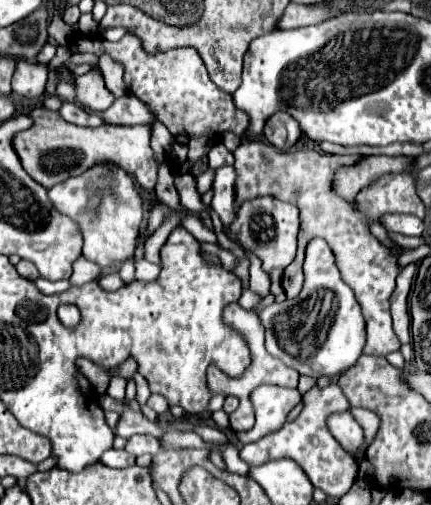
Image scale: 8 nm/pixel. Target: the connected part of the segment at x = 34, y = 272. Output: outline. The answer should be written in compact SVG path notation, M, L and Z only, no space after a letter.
M21 260L21 262L17 264L17 272L19 272L23 278L27 278L27 280L37 280L37 278L39 278L39 270L35 268L33 262L27 262L27 260Z

